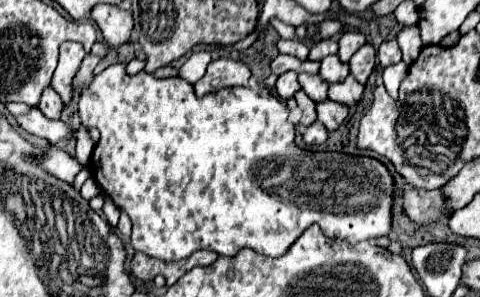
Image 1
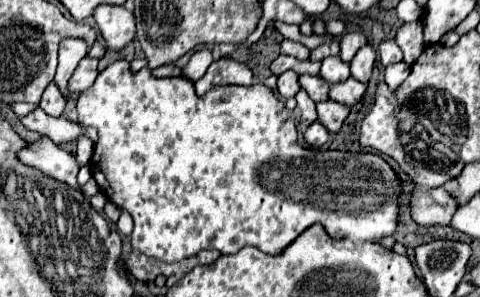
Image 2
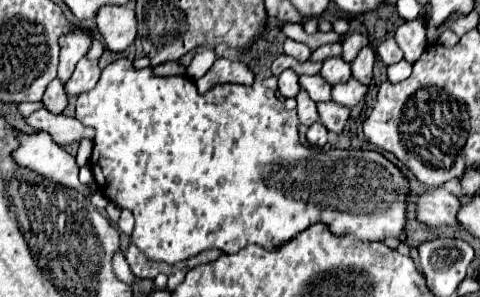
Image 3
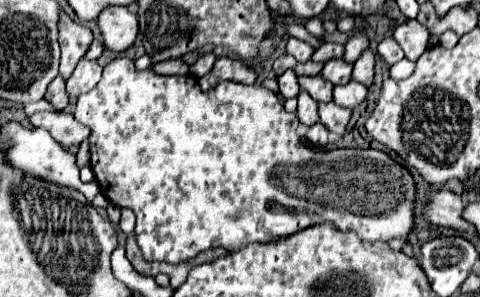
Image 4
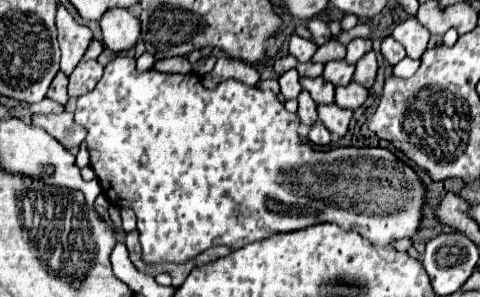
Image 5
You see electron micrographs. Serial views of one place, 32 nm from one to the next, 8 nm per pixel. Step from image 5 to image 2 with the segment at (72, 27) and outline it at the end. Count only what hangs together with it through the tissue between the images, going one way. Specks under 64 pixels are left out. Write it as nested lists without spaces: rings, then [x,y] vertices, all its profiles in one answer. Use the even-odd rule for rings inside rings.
[[[66,38],[60,42],[60,62],[54,76],[54,84],[60,88],[60,92],[68,98],[68,80],[74,74],[78,62],[86,56],[88,48],[84,40],[78,38]]]

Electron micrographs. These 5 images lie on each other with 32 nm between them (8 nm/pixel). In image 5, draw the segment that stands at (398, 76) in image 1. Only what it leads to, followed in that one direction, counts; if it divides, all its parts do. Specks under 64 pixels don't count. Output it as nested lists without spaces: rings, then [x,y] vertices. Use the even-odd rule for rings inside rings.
[[[404,58],[400,60],[394,68],[392,68],[392,76],[396,78],[410,78],[416,70],[418,70],[418,60],[410,60],[410,58]]]

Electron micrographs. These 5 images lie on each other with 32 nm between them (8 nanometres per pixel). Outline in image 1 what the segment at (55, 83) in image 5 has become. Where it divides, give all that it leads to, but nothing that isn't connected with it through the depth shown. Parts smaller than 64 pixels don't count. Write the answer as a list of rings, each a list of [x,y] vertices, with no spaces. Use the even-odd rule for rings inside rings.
[[[48,86],[46,90],[44,90],[44,94],[42,94],[42,100],[40,100],[40,104],[38,104],[38,108],[40,108],[40,112],[44,114],[44,116],[48,116],[48,118],[52,118],[52,120],[56,120],[56,118],[60,118],[60,114],[62,114],[62,100],[60,100],[60,96]]]

